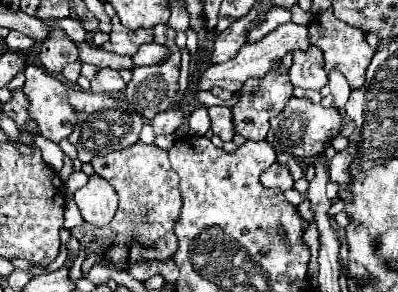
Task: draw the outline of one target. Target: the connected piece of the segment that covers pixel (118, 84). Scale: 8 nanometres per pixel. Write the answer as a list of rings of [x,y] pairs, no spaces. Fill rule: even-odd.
[[[98,70],[96,80],[92,80],[92,92],[120,92],[126,90],[126,82],[116,70]]]

